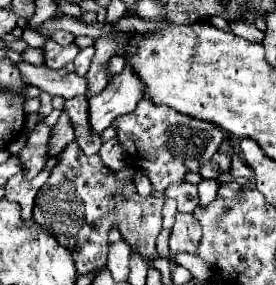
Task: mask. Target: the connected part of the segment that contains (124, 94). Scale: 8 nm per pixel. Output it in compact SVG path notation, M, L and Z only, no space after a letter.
M126 64L122 72L110 78L108 86L100 94L90 98L92 130L100 134L118 116L132 112L144 96L144 82L140 82L140 76L132 70L130 64Z

